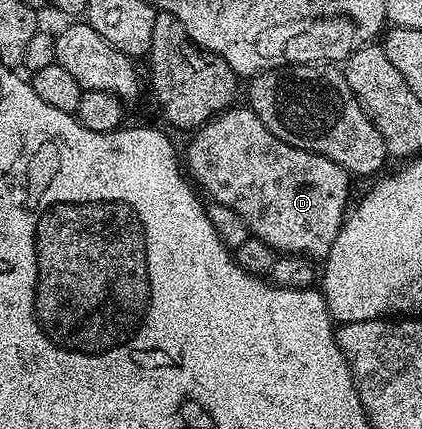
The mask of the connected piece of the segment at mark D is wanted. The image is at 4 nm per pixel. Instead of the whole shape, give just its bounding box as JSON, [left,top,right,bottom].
[183,108,351,260]

